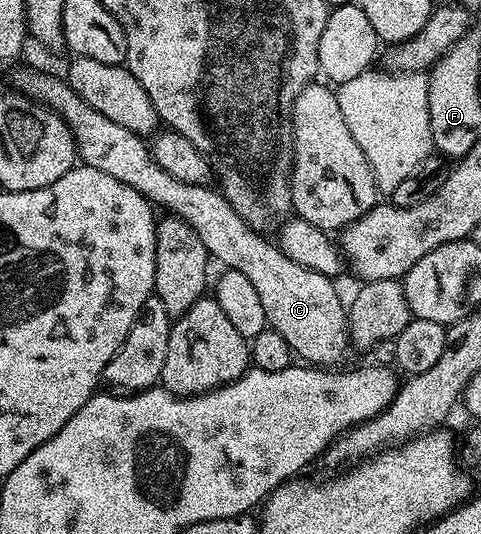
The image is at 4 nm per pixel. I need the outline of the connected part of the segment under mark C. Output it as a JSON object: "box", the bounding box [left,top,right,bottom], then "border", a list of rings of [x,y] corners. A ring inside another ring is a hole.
{"box":[16,72,351,366],"border":[[[26,72],[19,78],[16,88],[23,96],[45,104],[62,117],[74,135],[74,146],[83,165],[104,170],[112,174],[112,178],[120,178],[120,182],[135,188],[151,204],[159,209],[166,208],[162,210],[188,222],[213,259],[215,256],[222,266],[245,274],[256,289],[260,306],[264,306],[267,325],[282,335],[291,353],[302,359],[299,361],[310,366],[341,365],[338,363],[345,358],[346,348],[351,347],[350,331],[346,329],[348,308],[338,297],[331,277],[300,266],[300,262],[292,262],[277,243],[269,244],[263,233],[248,226],[248,222],[236,214],[228,198],[217,187],[182,182],[162,170],[152,158],[149,143],[143,137],[112,122],[112,118],[104,118],[100,110],[92,110],[92,106],[88,106],[88,102],[84,102],[61,75]]]}

